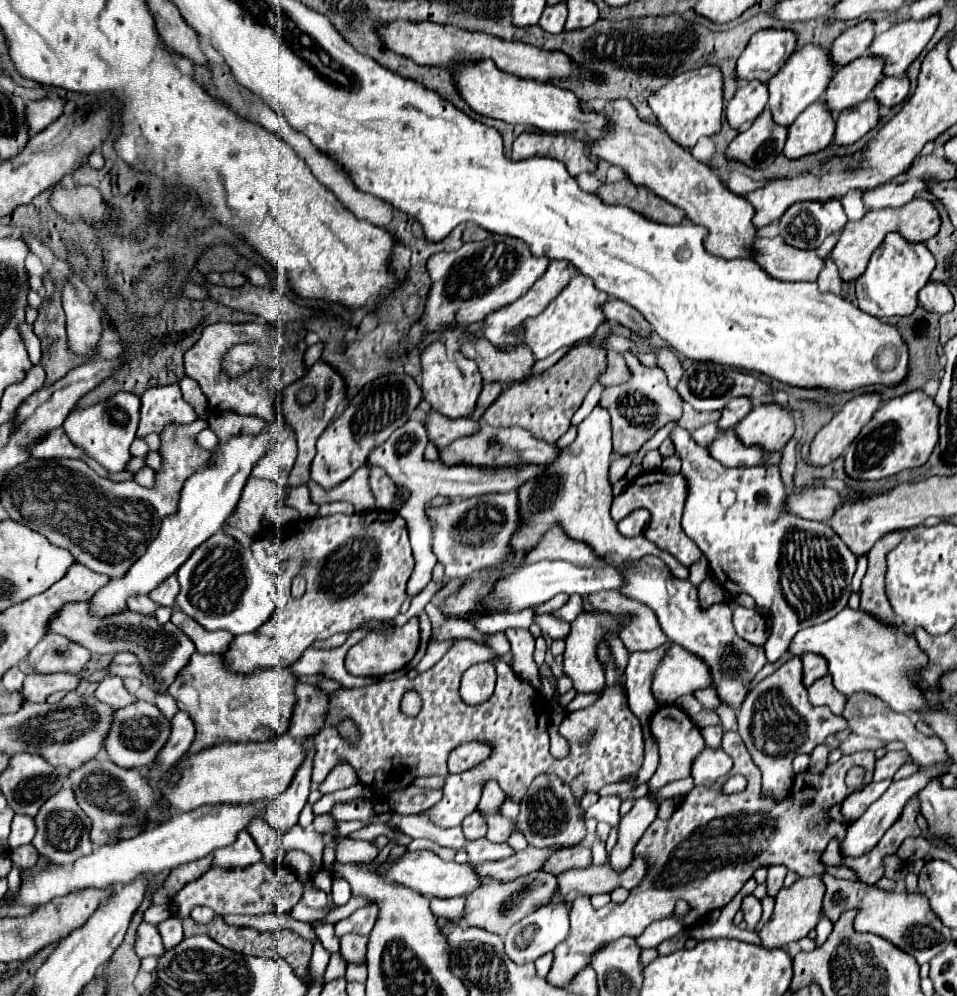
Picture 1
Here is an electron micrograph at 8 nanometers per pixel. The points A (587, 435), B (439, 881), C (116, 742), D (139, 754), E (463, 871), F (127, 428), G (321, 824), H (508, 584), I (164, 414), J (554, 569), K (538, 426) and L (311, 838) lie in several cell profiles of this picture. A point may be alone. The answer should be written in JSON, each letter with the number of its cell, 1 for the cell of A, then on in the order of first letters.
{"A":1,"B":2,"C":3,"D":3,"E":2,"F":4,"G":5,"H":6,"I":7,"J":6,"K":8,"L":9}

